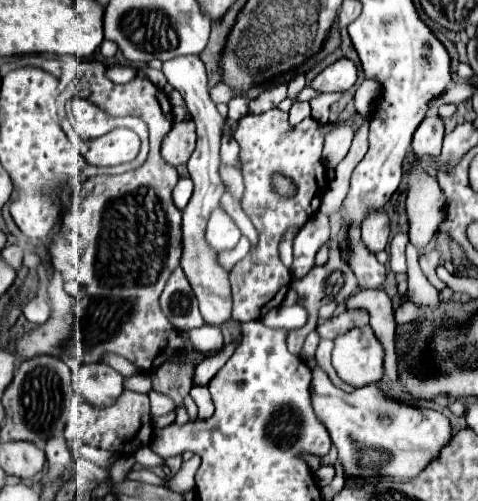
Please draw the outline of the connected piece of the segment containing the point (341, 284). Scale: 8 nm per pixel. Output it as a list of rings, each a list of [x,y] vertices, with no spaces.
[[[329,241],[329,259],[327,259],[327,263],[321,265],[321,267],[313,267],[313,269],[311,269],[305,277],[301,277],[301,279],[293,279],[291,289],[297,293],[297,297],[299,297],[297,301],[303,303],[303,307],[307,307],[307,311],[309,311],[309,321],[307,321],[307,325],[305,325],[303,329],[291,331],[291,333],[289,333],[289,339],[287,339],[289,351],[291,351],[293,355],[299,355],[307,333],[311,333],[311,331],[315,329],[315,325],[317,325],[317,311],[319,311],[319,307],[325,305],[327,301],[341,301],[341,303],[343,303],[343,301],[357,289],[357,277],[355,277],[355,273],[351,271],[351,267],[343,261],[343,257],[341,257],[341,253],[339,253],[339,243],[337,243],[337,241]]]

